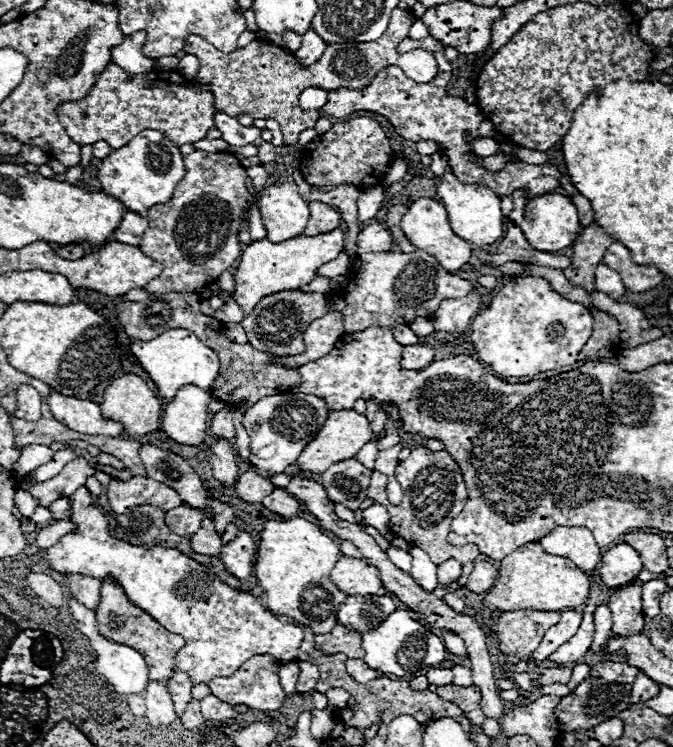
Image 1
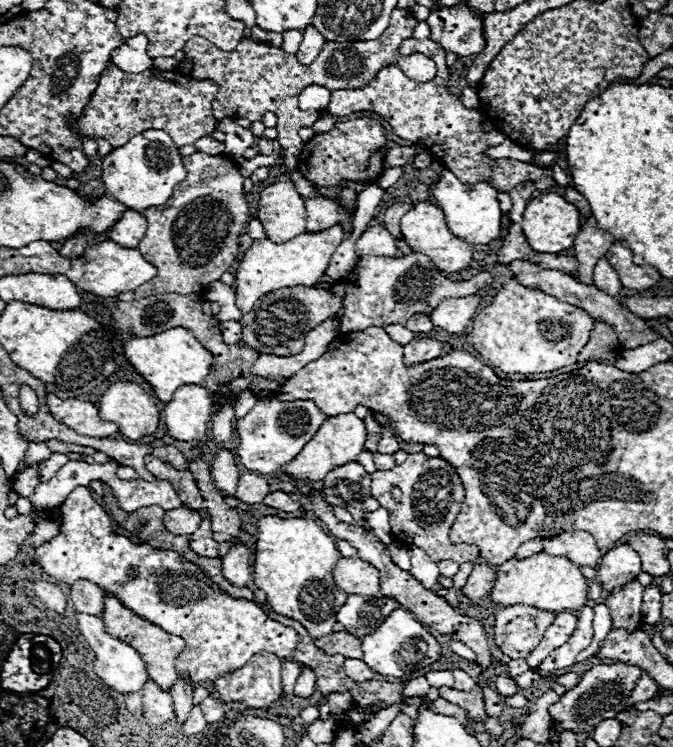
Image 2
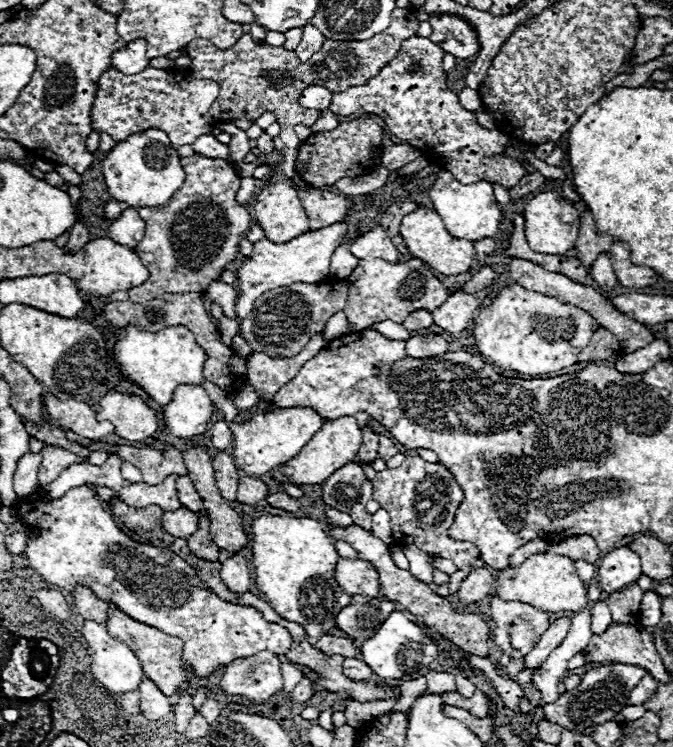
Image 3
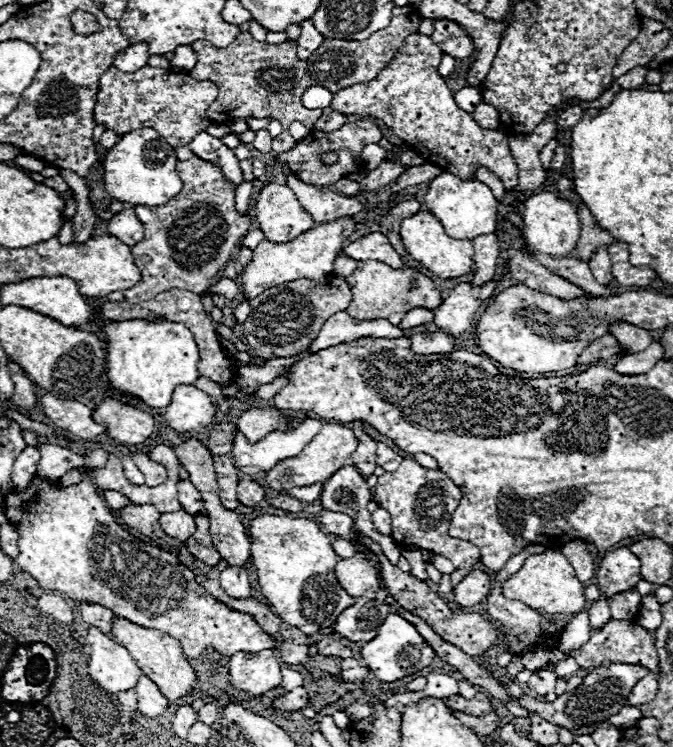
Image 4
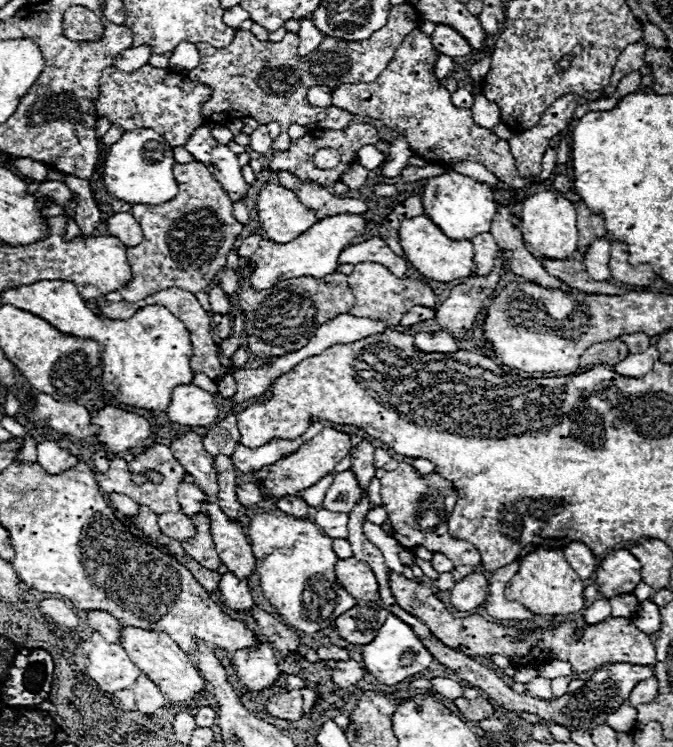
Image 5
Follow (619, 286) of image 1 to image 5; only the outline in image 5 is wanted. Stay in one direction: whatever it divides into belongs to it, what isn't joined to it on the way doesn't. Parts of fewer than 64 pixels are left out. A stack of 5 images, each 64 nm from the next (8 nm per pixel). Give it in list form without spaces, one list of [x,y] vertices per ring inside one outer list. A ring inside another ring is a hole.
[[[610,238],[594,240],[588,246],[588,252],[584,254],[584,264],[594,280],[608,280],[610,278],[610,268],[608,268],[610,244],[612,244]]]

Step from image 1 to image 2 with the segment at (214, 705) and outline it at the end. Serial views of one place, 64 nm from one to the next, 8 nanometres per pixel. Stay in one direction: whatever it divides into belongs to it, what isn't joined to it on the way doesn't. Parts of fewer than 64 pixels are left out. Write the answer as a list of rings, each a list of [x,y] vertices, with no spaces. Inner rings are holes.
[[[208,696],[208,698],[200,704],[200,708],[202,708],[202,712],[204,712],[204,716],[206,716],[208,722],[218,722],[218,720],[222,720],[224,714],[226,714],[224,704],[222,704],[220,700],[212,698],[212,696]]]

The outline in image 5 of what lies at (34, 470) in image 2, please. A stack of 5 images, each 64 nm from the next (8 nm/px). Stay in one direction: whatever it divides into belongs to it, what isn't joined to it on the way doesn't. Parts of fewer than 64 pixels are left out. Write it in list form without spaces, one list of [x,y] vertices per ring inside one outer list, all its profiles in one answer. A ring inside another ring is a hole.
[[[28,434],[24,439],[24,448],[22,448],[22,458],[26,462],[36,462],[36,440],[31,434]]]

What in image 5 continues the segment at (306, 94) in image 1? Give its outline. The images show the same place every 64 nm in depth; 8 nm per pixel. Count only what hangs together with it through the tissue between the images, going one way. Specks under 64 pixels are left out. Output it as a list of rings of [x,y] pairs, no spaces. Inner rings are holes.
[[[312,86],[310,90],[308,90],[308,102],[312,104],[312,106],[322,106],[322,108],[328,108],[328,106],[332,106],[330,104],[330,92],[332,90],[328,90],[326,86]]]

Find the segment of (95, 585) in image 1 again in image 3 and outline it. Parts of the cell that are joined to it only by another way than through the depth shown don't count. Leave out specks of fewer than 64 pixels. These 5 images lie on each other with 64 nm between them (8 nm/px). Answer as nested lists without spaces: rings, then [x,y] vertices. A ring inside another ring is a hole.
[[[76,588],[74,592],[74,604],[78,614],[84,620],[100,620],[100,624],[108,622],[108,604],[98,600],[88,588]]]

